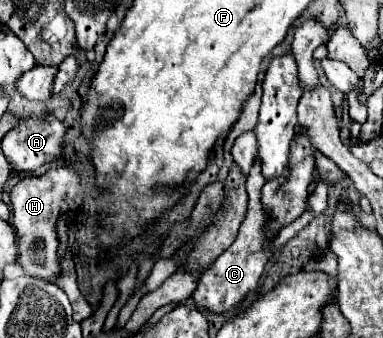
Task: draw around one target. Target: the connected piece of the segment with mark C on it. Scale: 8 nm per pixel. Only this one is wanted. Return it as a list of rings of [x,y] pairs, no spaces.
[[[256,158],[256,164],[254,164],[252,172],[248,174],[248,182],[246,182],[248,214],[246,214],[244,222],[240,224],[240,230],[238,230],[238,236],[236,236],[234,244],[222,256],[218,256],[214,266],[210,266],[204,272],[204,276],[200,278],[198,286],[192,294],[192,300],[198,308],[206,308],[212,314],[224,314],[224,312],[236,308],[246,298],[248,292],[256,290],[258,280],[264,272],[264,264],[270,258],[270,252],[268,252],[268,240],[270,238],[264,238],[264,232],[262,232],[262,226],[264,226],[264,220],[266,220],[266,214],[264,214],[262,204],[260,204],[262,184],[264,184],[264,176],[260,172],[260,160]]]

